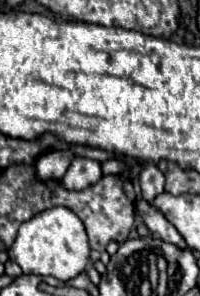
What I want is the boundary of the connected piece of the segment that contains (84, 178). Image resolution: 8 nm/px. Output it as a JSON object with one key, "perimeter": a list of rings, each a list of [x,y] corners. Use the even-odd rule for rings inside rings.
{"perimeter":[[[73,158],[61,182],[67,190],[79,190],[95,184],[99,178],[101,178],[101,162],[89,158]]]}

